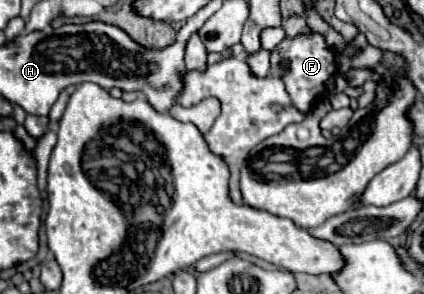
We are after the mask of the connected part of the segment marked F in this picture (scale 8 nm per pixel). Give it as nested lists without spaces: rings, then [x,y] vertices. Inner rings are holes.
[[[301,33],[297,37],[285,37],[273,51],[271,51],[271,75],[279,77],[285,83],[285,89],[291,97],[291,103],[295,109],[301,113],[307,113],[313,103],[323,99],[327,81],[339,73],[337,61],[335,61],[335,51],[327,45],[325,37],[321,33]],[[283,61],[289,63],[289,67],[283,67]]]

